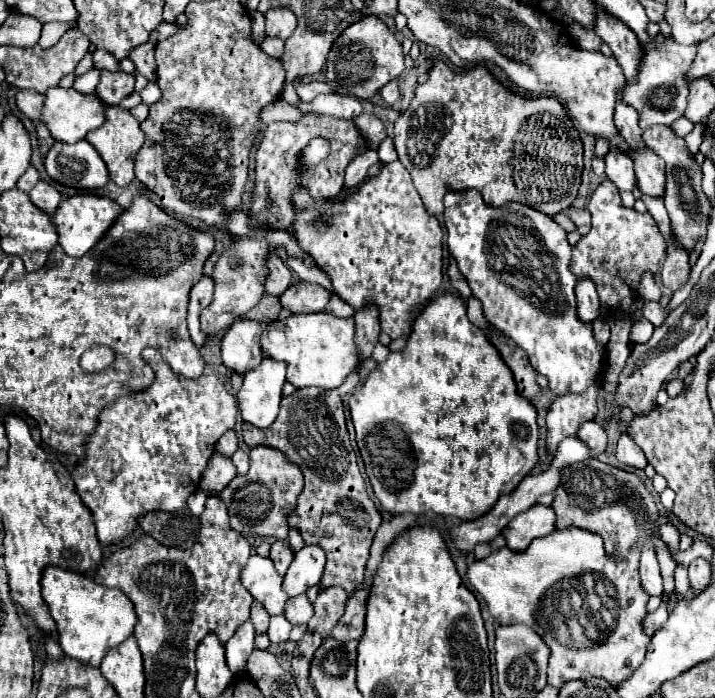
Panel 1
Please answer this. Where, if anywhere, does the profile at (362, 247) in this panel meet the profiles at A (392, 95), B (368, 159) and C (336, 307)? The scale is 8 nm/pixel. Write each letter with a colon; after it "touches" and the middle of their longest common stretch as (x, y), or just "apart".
A: apart
B: touches (355, 188)
C: touches (345, 302)

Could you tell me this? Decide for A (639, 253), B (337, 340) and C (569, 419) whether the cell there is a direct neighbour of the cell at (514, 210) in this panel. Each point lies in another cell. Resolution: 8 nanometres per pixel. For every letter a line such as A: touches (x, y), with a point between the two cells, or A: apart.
A: touches (569, 268)
B: apart
C: touches (577, 392)

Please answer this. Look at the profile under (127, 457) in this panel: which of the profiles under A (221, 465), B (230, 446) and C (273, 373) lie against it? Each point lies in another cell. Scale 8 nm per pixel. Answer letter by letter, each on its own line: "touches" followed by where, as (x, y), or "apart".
A: touches (204, 469)
B: touches (219, 438)
C: touches (236, 402)

